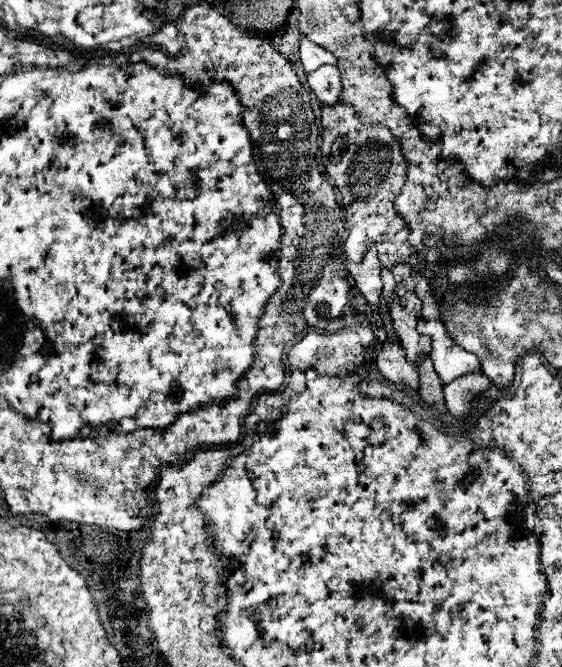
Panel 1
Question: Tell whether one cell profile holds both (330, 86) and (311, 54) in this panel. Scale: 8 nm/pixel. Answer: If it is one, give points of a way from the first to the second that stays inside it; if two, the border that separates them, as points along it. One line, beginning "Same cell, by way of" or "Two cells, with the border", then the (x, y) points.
Two cells, with the border (307, 74), (313, 73), (313, 71), (316, 71), (317, 69), (319, 69), (319, 67), (322, 67), (323, 65), (337, 66)

